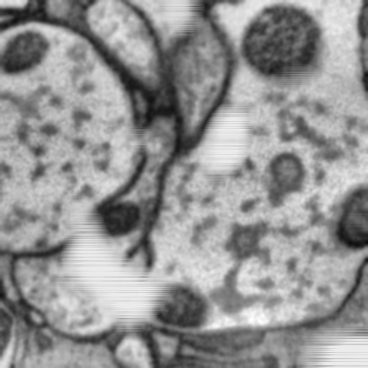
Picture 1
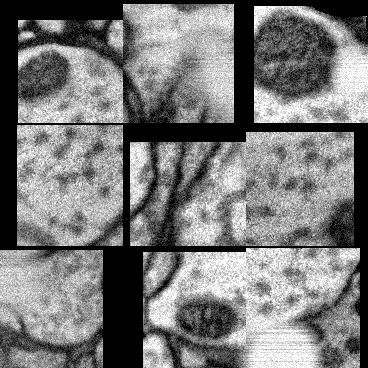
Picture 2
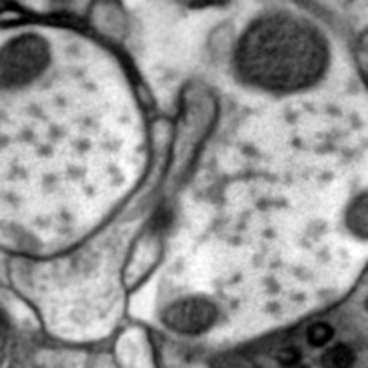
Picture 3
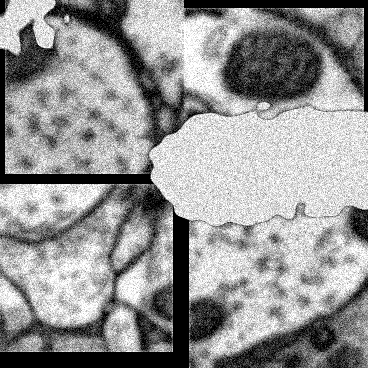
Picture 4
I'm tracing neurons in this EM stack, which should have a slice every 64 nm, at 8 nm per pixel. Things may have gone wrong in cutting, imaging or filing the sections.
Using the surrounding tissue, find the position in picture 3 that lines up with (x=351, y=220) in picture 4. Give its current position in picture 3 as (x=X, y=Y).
(x=346, y=216)

